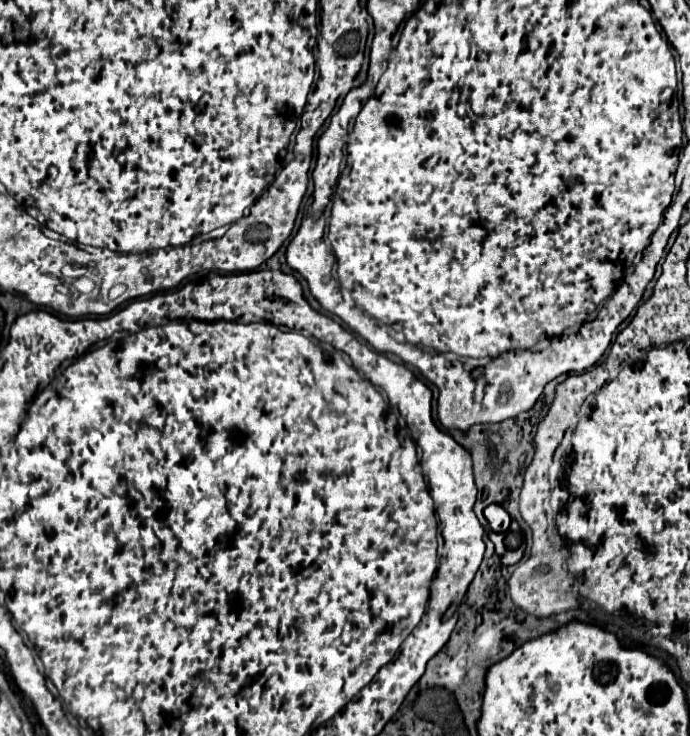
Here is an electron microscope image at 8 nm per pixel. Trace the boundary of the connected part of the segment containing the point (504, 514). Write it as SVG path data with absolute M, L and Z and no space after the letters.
M488 505L484 509L484 517L488 519L492 531L504 533L510 527L510 515L508 515L508 511L502 505Z

